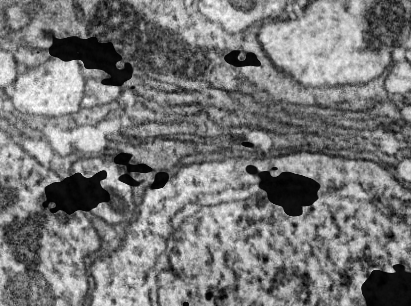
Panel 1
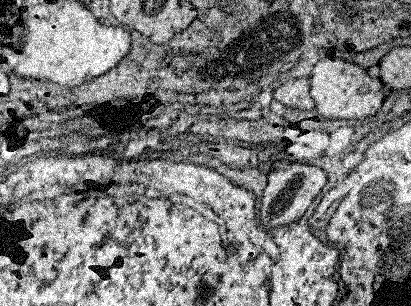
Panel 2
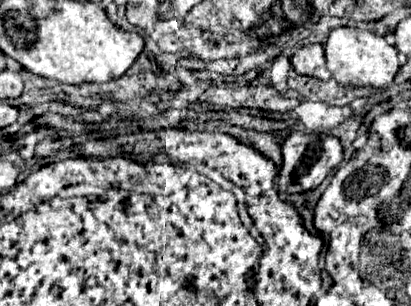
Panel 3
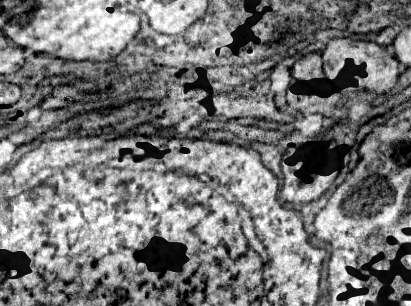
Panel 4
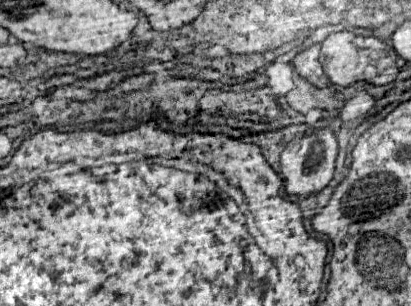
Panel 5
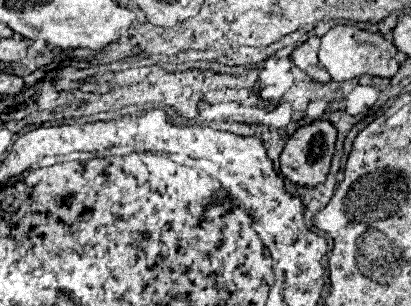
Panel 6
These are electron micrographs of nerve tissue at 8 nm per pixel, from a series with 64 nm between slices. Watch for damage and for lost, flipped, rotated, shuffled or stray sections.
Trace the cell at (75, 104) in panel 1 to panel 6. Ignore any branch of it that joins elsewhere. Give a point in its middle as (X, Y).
(347, 51)

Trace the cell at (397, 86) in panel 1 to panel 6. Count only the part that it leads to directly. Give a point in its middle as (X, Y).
(8, 50)

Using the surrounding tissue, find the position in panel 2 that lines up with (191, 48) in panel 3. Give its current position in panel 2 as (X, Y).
(175, 73)

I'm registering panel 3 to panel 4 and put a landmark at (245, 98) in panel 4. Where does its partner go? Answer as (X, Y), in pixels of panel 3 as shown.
(245, 81)

